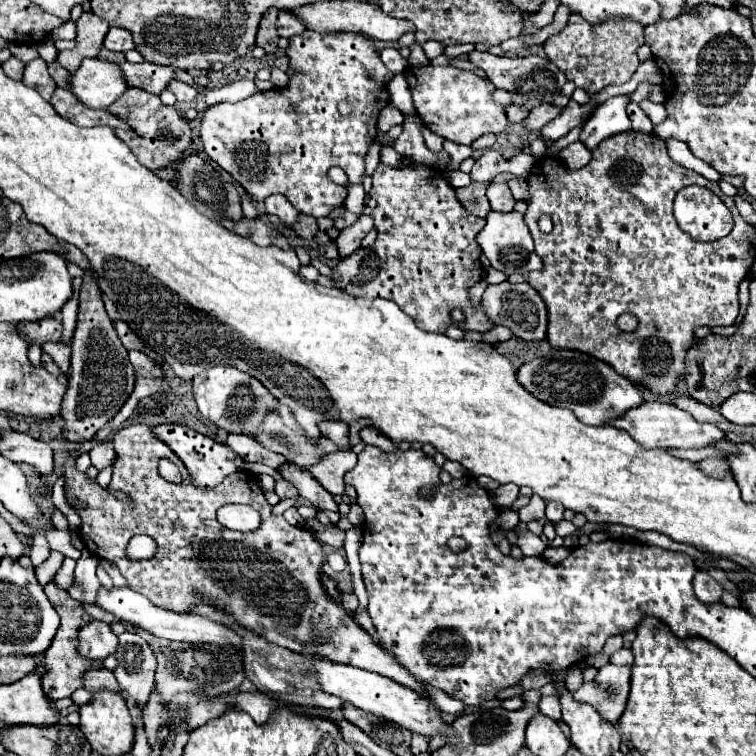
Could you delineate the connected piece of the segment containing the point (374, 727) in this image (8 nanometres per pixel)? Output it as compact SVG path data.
M342 703L342 715L350 723L360 727L366 735L370 735L380 747L386 749L388 745L390 751L396 751L400 755L410 755L410 751L406 751L406 747L410 749L410 739L412 739L412 733L408 729L402 729L392 721L384 721L382 717L376 717L358 707L352 707L350 703Z

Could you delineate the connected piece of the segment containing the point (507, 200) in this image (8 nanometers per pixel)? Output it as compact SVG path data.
M492 183L486 191L490 205L494 211L512 211L516 205L516 199L512 197L510 189L506 183Z

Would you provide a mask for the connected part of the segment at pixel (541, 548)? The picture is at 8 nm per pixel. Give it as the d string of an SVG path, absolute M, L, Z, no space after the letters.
M518 533L517 546L521 549L525 556L540 557L546 549L544 542L534 534L521 534Z

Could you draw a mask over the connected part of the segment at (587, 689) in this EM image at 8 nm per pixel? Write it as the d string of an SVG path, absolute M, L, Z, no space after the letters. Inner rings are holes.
M608 661L600 667L596 681L584 683L578 691L574 691L574 699L580 703L590 703L606 721L616 723L624 713L628 693L630 667L618 667Z

